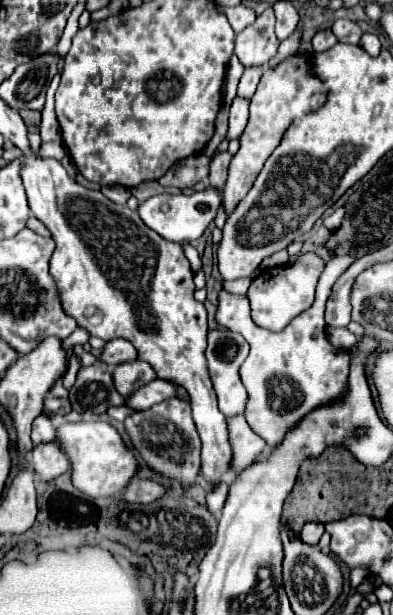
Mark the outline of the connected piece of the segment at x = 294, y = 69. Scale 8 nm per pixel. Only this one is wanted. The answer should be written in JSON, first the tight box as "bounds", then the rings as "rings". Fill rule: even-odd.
{"bounds":[224,53,328,213],"rings":[[[296,53],[280,61],[276,67],[264,69],[264,75],[258,83],[258,89],[250,101],[250,117],[248,127],[244,135],[240,137],[240,149],[232,157],[232,163],[228,167],[228,181],[224,187],[224,207],[226,213],[230,213],[238,201],[246,195],[246,191],[252,187],[254,179],[262,171],[264,161],[270,157],[270,153],[280,145],[280,139],[284,135],[284,129],[294,121],[296,115],[316,111],[326,103],[328,89],[324,83],[314,75],[312,69],[312,55],[308,53]]]}

